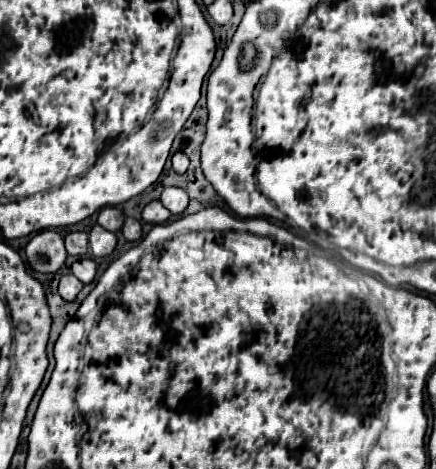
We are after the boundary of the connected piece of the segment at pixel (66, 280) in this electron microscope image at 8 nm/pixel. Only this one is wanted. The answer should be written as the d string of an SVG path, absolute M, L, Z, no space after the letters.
M71 273L63 275L61 281L59 281L59 295L65 301L73 301L81 289L83 289L83 283L75 275L71 275Z

